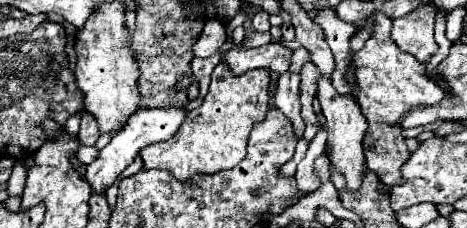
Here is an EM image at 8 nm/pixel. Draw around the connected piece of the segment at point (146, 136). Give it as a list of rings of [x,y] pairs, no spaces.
[[[168,107],[168,109],[140,109],[136,111],[130,121],[126,123],[126,127],[122,131],[118,131],[114,135],[114,139],[100,151],[98,159],[94,159],[88,167],[86,173],[82,175],[82,179],[86,179],[92,187],[92,193],[106,193],[106,189],[116,181],[116,177],[134,161],[136,153],[152,143],[158,141],[166,141],[170,137],[174,137],[174,133],[178,131],[178,127],[182,125],[186,117],[186,109],[184,107]]]

